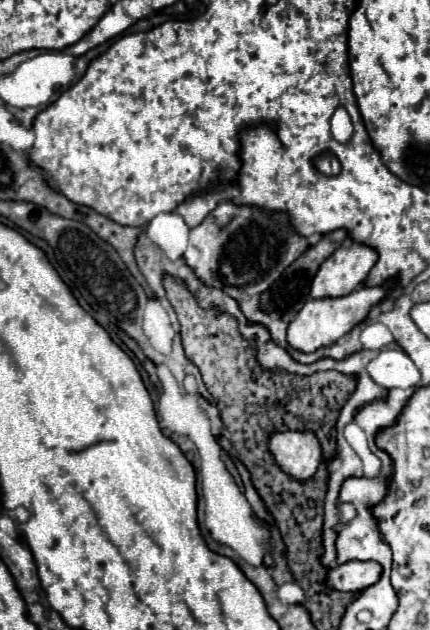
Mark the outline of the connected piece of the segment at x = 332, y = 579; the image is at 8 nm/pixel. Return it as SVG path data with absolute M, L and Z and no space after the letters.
M352 560L336 568L330 568L326 576L326 586L340 592L360 592L362 588L368 588L370 584L378 582L380 572L382 568L378 568L378 564L374 564L372 560Z

